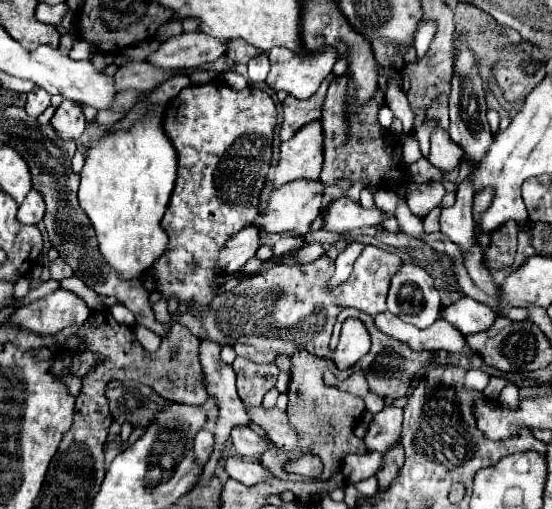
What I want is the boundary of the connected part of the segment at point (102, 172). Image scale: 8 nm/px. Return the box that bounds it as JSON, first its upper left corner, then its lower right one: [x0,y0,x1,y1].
[79,107,177,279]

